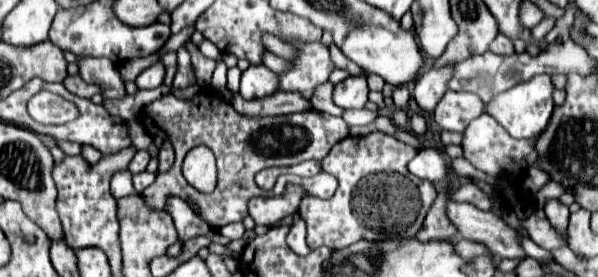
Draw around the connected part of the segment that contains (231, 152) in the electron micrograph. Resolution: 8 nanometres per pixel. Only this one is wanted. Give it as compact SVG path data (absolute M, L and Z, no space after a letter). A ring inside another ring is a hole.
M213 88L201 90L193 100L179 100L171 94L161 96L159 100L147 104L143 108L143 114L155 120L155 124L165 132L167 140L175 148L173 168L167 174L157 176L155 182L141 192L143 202L151 206L151 210L165 210L167 198L179 196L181 200L187 200L189 204L197 206L197 214L215 230L225 224L243 220L247 216L247 200L251 200L253 196L263 196L263 190L259 190L253 180L259 170L271 166L287 166L287 164L293 166L309 158L321 160L349 132L349 126L343 118L317 110L307 110L287 116L245 118L239 116L231 104L221 102L215 96ZM199 144L209 146L217 158L219 180L213 194L203 194L195 190L181 174L181 162L185 158L185 152L189 152L193 146Z

